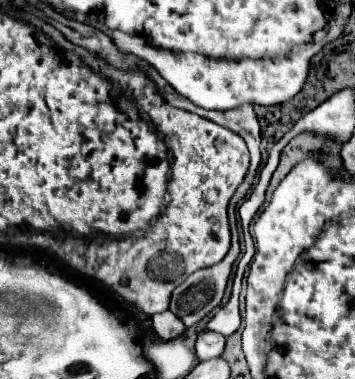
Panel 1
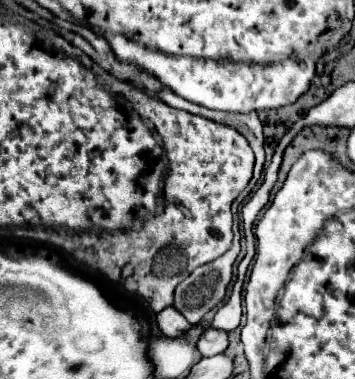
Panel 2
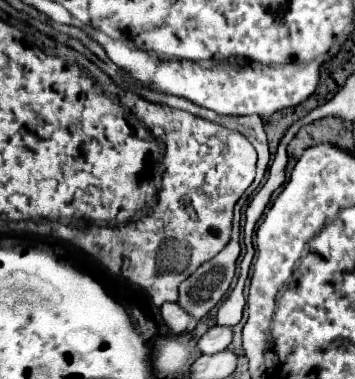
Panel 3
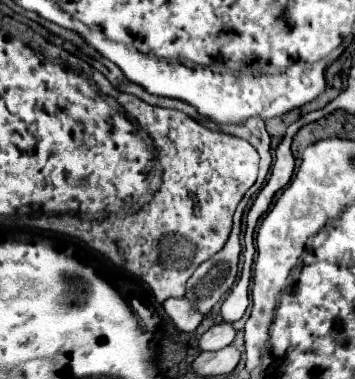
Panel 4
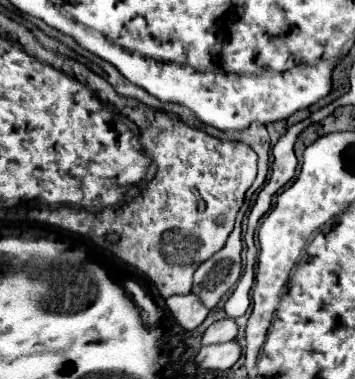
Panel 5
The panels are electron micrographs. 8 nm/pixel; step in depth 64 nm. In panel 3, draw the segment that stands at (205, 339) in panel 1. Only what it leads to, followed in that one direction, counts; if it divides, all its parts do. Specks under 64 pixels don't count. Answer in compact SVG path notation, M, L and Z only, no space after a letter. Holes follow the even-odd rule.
M212 326L200 340L198 348L204 354L216 354L220 350L226 350L232 342L232 328L228 326Z

